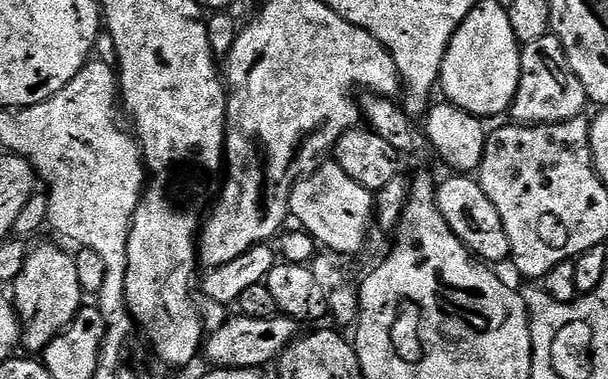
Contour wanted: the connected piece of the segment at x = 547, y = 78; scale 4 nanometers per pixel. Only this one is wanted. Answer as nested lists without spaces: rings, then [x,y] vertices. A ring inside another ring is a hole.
[[[548,34],[538,41],[523,44],[520,52],[520,80],[518,93],[510,108],[510,115],[517,123],[561,123],[567,119],[578,119],[585,114],[584,106],[590,100],[582,81],[570,69],[570,61],[558,36]]]

